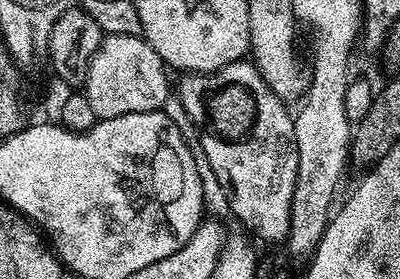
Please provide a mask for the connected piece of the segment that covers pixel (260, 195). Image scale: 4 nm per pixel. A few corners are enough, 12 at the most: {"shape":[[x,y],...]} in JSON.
{"shape":[[251,61],[181,79],[235,222],[283,242],[293,116]]}

